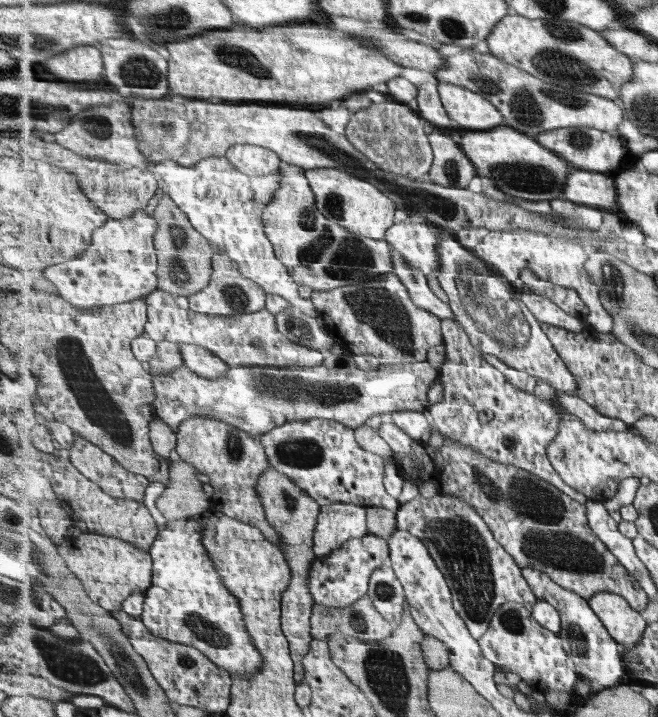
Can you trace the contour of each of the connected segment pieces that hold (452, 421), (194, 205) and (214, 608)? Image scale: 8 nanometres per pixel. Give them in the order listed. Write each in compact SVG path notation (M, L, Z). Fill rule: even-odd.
M443 229L443 234L439 235L437 252L439 252L439 260L441 260L441 273L437 274L436 279L448 297L447 303L451 308L451 312L453 312L454 319L442 320L446 361L439 370L439 380L442 381L445 396L440 403L432 405L429 412L393 411L388 415L388 419L407 431L411 438L424 443L430 443L431 431L435 426L444 437L455 439L456 442L473 448L490 460L532 472L540 479L549 482L549 484L573 497L573 500L586 504L589 498L585 496L585 493L579 492L579 490L564 481L564 477L557 472L548 456L548 447L561 432L561 416L564 415L564 412L559 412L557 406L563 406L567 414L579 416L589 430L597 430L597 432L615 430L615 432L621 432L627 431L629 425L624 420L615 419L597 412L597 409L593 408L592 404L577 396L578 387L575 378L568 370L568 365L560 358L560 354L557 353L552 341L548 338L548 334L544 332L543 324L528 310L527 306L520 304L518 301L519 292L512 290L511 284L507 282L505 276L497 273L497 268L493 268L493 264L484 262L481 258L475 256L473 252L467 250L465 246L461 246L453 237L451 230L447 229ZM484 354L497 356L499 360L503 360L511 368L516 368L517 371L524 371L531 374L531 376L545 380L550 386L559 391L557 405L555 405L553 399L545 399L545 397L520 390L516 385L509 382L500 369L489 363L484 358Z
M213 156L213 158L207 160L201 160L197 166L185 166L179 164L177 160L165 160L165 164L154 165L152 169L164 181L168 195L179 205L183 212L187 213L192 225L205 238L209 239L217 252L225 253L231 259L237 260L241 272L247 278L261 285L268 294L283 296L305 315L316 319L320 316L320 313L316 310L315 303L312 300L303 299L303 296L299 296L300 284L291 276L288 265L283 264L276 255L276 249L266 232L264 222L264 208L273 200L277 189L281 187L281 177L283 177L281 169L287 165L289 164L283 163L278 172L269 174L269 176L249 176L249 174L237 170L233 166L233 162L227 160L225 156Z
M191 518L167 521L150 554L154 562L153 584L145 593L144 614L140 616L145 626L155 636L201 649L232 676L259 674L263 668L261 651L249 636L241 601L225 587L205 549L203 523Z

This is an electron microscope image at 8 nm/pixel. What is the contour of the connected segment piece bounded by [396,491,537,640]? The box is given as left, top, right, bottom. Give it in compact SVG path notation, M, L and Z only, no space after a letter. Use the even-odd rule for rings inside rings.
M442 491L429 499L419 495L400 506L396 516L398 530L406 529L428 545L433 560L448 580L457 612L464 617L477 640L488 631L495 612L503 605L519 602L532 608L537 604L524 570L501 546L485 518L467 500Z

